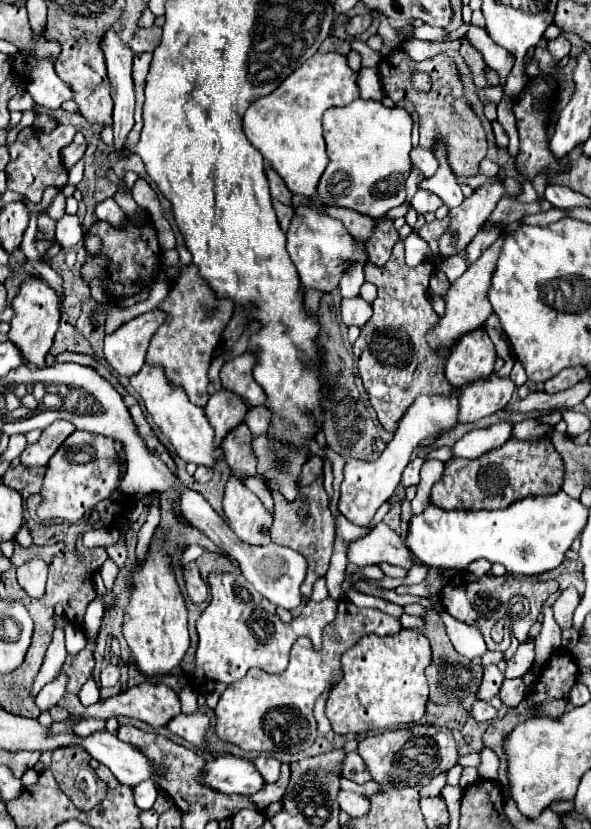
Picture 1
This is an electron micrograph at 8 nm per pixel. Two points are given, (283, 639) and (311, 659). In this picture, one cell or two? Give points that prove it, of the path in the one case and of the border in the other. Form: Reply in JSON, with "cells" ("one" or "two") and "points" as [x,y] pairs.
{"cells":"two","points":[[283,673],[289,665],[290,651],[300,637],[308,637],[314,644],[314,647],[317,650],[321,650],[323,634]]}

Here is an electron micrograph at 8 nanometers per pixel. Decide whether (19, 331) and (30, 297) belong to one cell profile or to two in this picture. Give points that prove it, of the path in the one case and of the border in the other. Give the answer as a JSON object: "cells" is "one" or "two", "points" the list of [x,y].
{"cells":"one","points":[[29,314]]}

